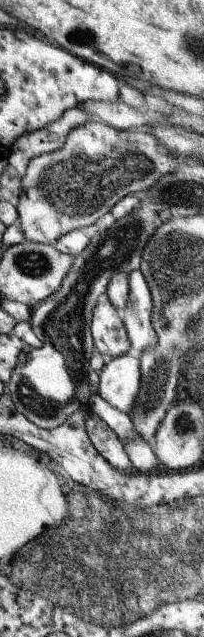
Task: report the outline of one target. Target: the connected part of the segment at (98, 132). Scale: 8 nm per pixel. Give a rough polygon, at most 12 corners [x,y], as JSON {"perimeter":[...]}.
{"perimeter":[[89,116],[28,161],[16,212],[53,245],[182,159]]}

